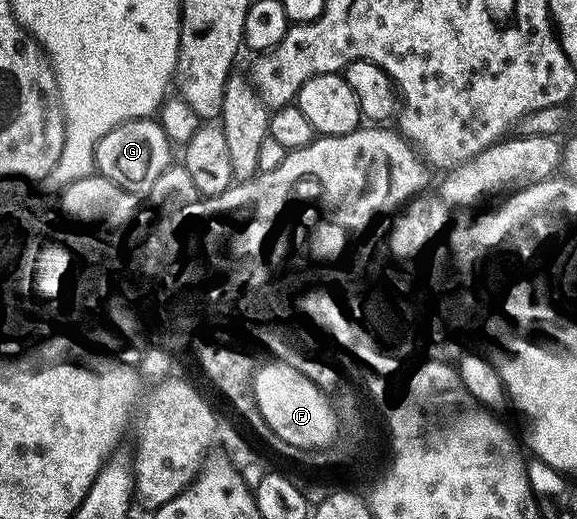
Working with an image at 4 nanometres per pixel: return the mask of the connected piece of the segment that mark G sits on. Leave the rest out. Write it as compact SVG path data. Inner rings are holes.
M151 117L129 120L114 127L97 144L94 163L97 173L116 182L124 190L139 198L153 193L155 182L173 163L172 141L158 123Z

